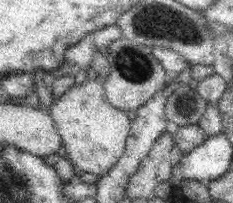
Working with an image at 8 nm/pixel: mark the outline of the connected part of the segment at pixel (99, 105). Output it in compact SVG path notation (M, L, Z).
M102 79L89 80L76 85L50 108L50 116L56 124L61 144L66 147L65 155L78 172L103 176L114 168L125 151L125 140L131 128L127 114L114 108L105 95Z

